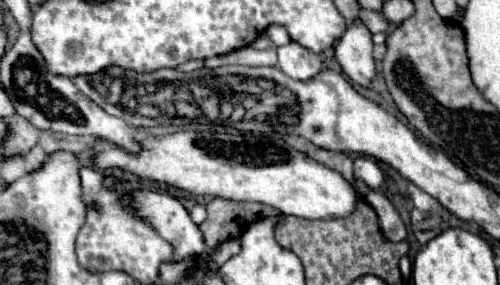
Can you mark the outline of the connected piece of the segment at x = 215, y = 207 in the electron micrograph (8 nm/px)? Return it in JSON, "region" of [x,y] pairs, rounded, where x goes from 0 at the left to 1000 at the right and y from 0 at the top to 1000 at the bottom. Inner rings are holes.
{"region":[[[430,695],[414,716],[414,772],[398,793],[410,849],[422,877],[430,877],[442,849],[458,835],[478,835],[510,765],[530,758],[562,758],[550,730],[534,730],[526,716],[502,709],[454,709]]]}

